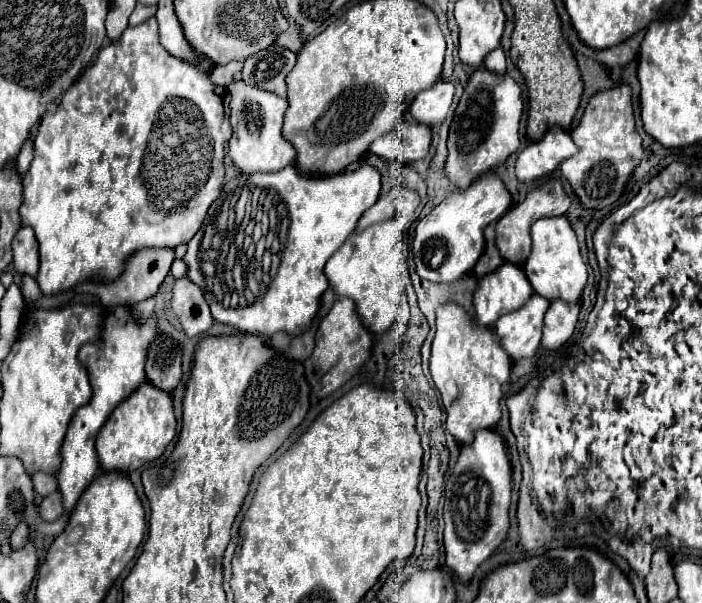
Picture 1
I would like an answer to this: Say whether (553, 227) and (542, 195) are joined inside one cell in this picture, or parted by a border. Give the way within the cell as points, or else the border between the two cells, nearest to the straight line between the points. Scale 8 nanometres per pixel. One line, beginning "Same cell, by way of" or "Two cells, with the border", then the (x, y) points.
Two cells, with the border (523, 266), (532, 248), (531, 226), (539, 218), (567, 215)

